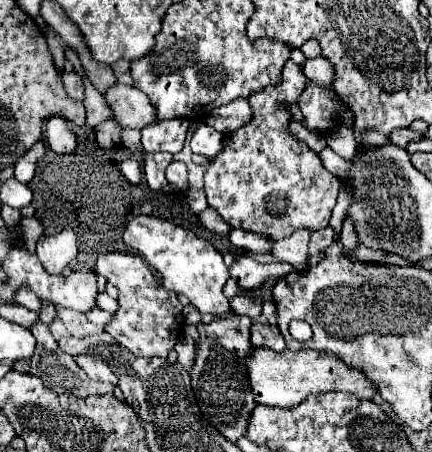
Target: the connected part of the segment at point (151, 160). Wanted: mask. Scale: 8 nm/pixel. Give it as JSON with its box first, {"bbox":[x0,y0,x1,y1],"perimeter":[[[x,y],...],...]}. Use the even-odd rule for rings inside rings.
{"bbox":[143,150,173,192],"perimeter":[[[143,150],[145,180],[147,180],[147,186],[151,190],[157,190],[157,192],[163,190],[163,186],[167,184],[167,180],[165,180],[165,168],[167,168],[167,164],[171,160],[173,160],[173,156],[167,154],[167,152],[155,152],[155,154],[151,154],[151,152]]]}

